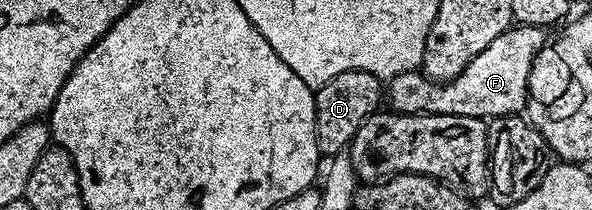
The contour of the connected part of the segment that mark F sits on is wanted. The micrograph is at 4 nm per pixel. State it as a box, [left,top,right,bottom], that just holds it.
[385,25,548,119]

